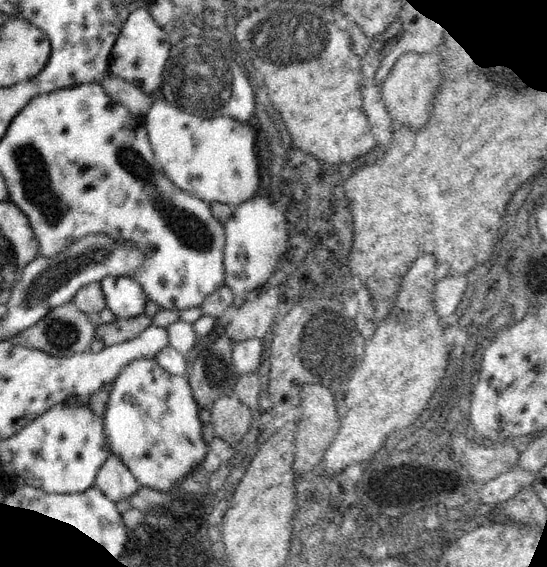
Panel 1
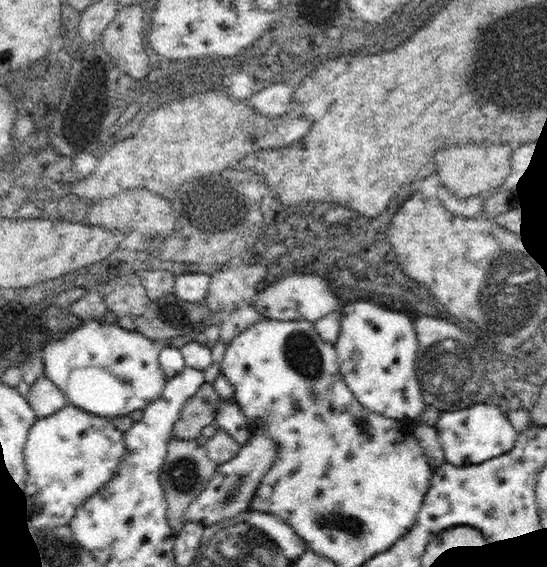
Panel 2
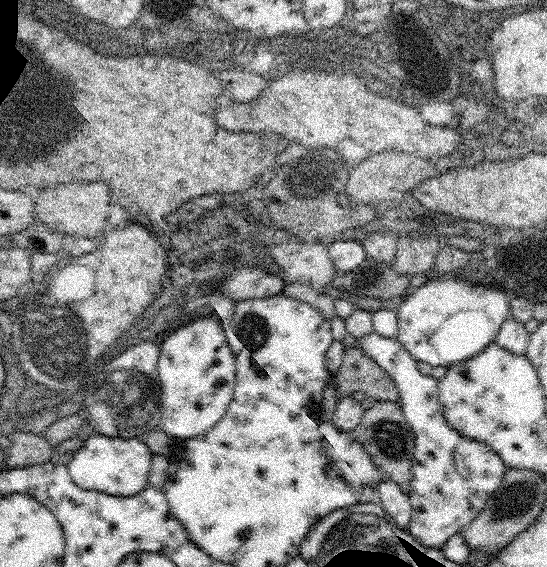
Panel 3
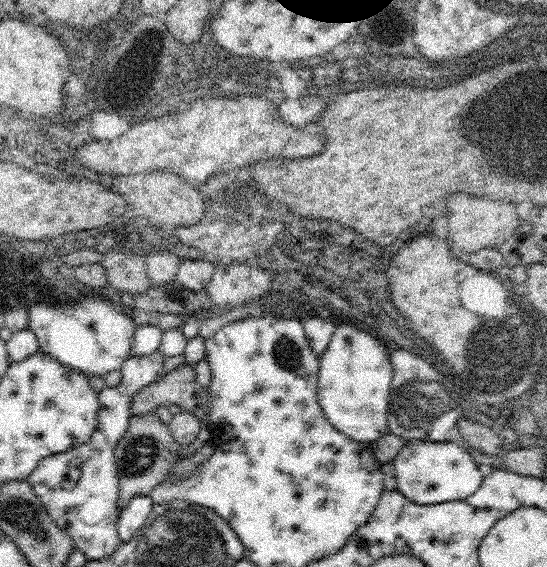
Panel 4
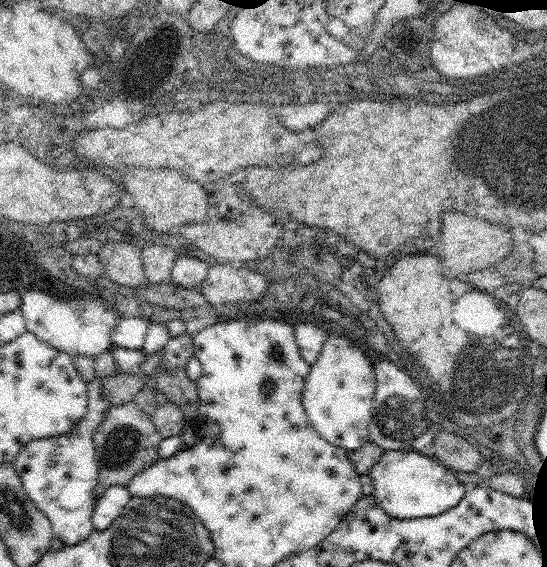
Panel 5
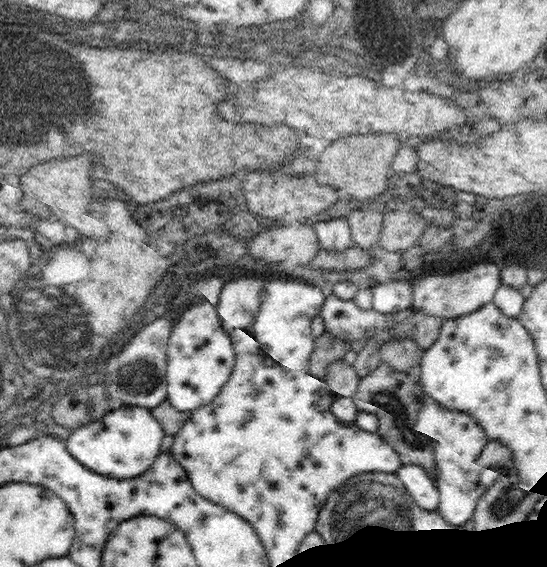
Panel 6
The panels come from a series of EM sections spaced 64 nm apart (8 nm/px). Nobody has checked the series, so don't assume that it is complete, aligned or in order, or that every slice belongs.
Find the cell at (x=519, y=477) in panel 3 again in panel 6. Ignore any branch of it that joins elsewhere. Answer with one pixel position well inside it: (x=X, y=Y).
(x=500, y=515)

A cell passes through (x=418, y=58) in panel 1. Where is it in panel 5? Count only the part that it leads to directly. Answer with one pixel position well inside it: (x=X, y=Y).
(x=468, y=244)

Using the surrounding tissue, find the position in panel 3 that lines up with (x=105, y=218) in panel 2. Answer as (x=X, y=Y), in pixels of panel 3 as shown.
(x=422, y=170)

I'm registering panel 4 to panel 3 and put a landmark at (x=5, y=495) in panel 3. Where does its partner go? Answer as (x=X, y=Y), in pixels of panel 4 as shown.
(x=541, y=509)

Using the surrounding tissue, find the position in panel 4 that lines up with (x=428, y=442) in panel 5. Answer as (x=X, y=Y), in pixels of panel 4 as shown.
(x=445, y=428)

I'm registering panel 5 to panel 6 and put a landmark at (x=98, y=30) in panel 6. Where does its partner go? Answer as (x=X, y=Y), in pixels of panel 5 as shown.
(x=437, y=88)

